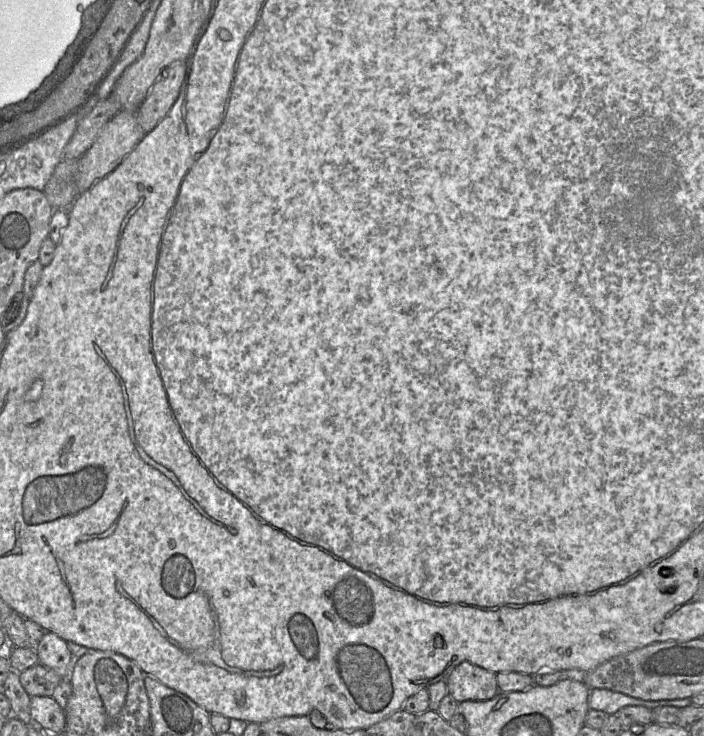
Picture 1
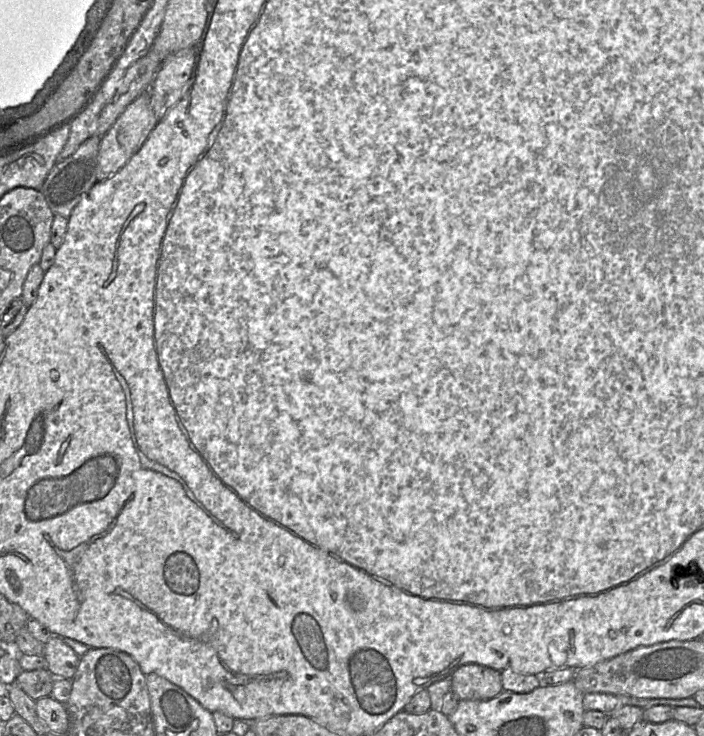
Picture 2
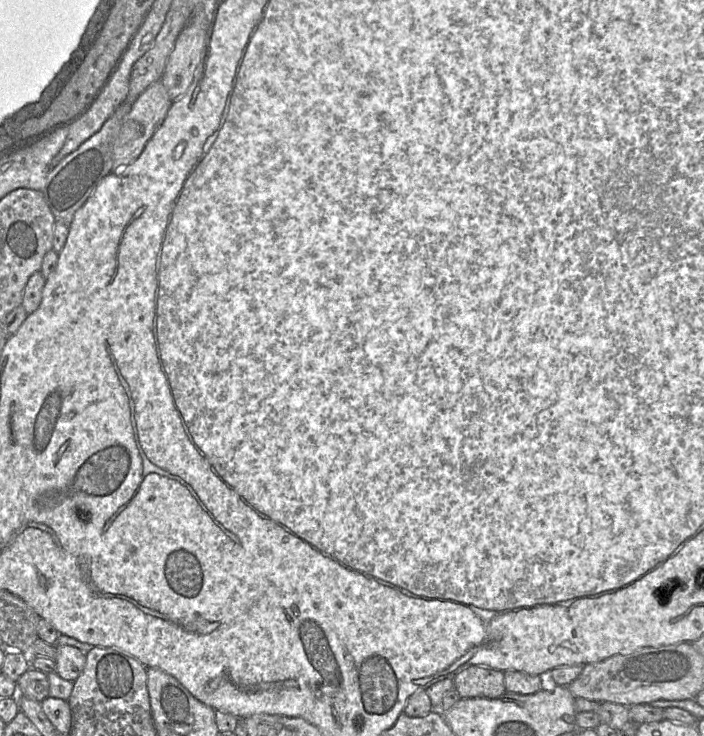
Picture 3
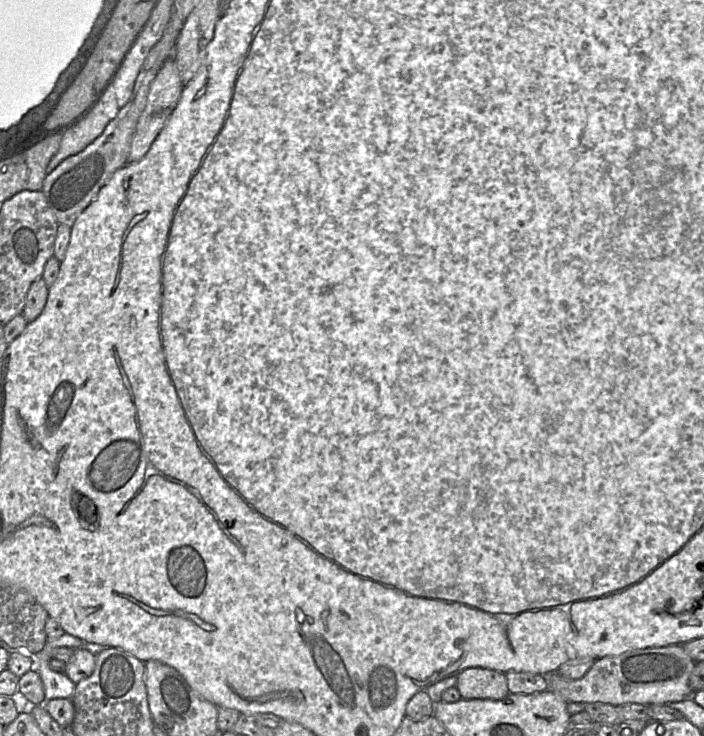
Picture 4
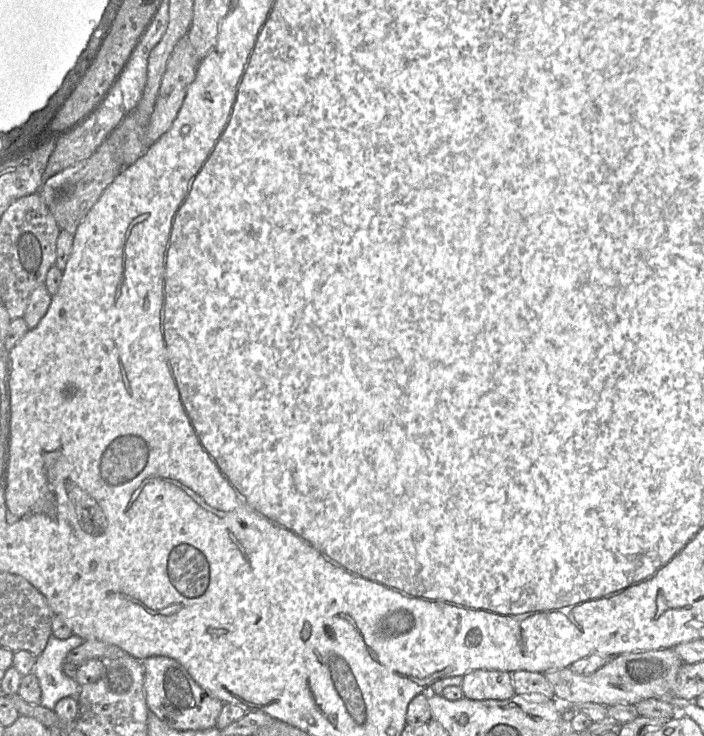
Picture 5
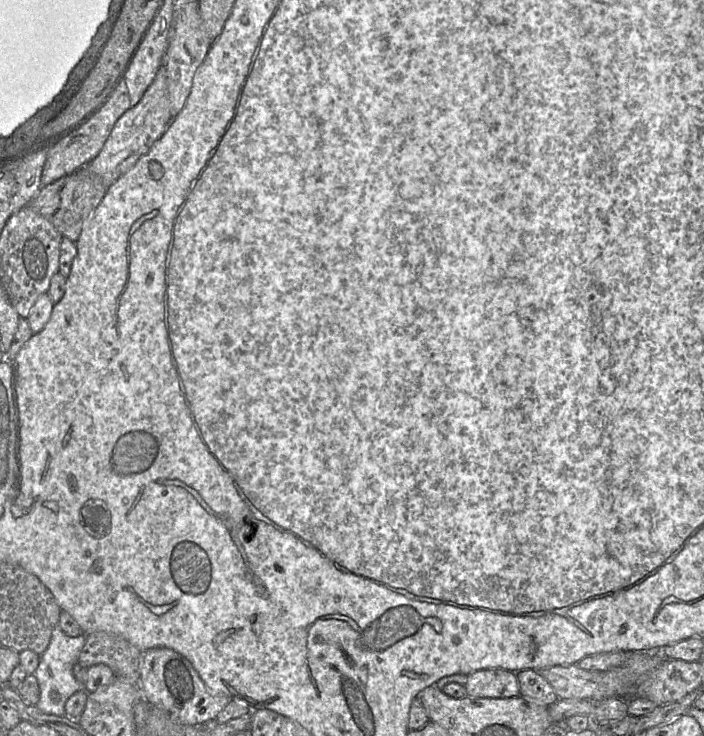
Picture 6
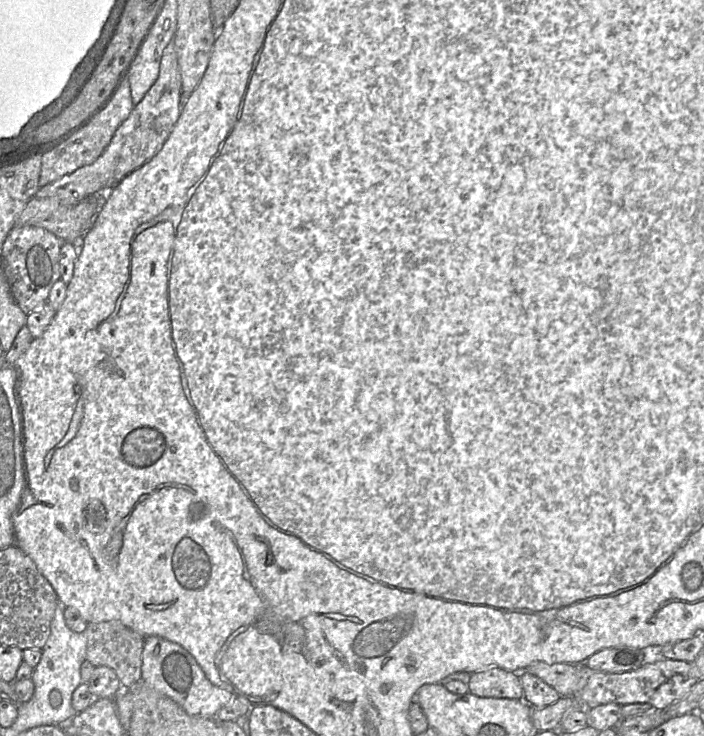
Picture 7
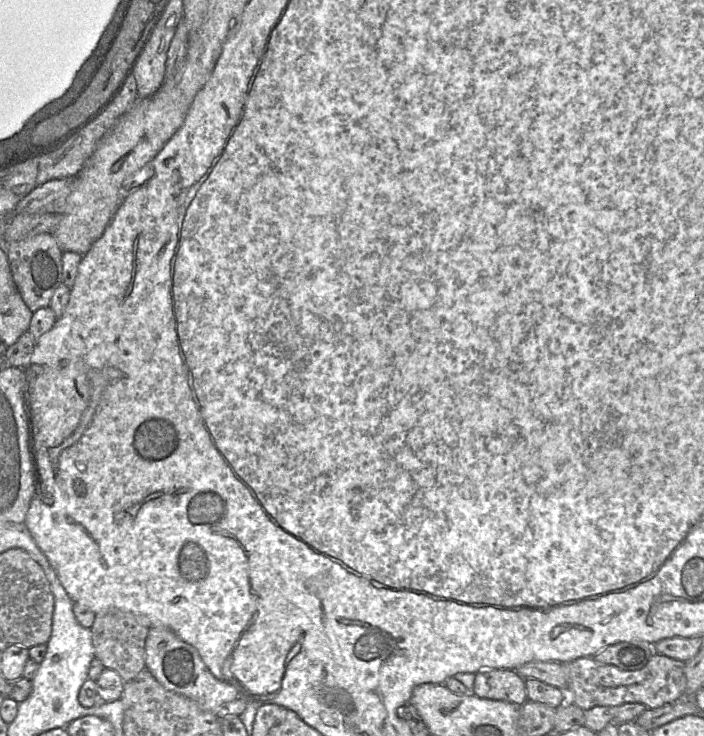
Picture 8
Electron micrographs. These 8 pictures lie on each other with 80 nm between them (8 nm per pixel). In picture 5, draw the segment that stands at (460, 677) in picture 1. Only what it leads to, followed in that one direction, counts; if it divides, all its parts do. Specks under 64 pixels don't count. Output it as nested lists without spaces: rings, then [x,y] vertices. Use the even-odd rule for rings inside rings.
[[[475,670],[462,677],[463,697],[472,700],[506,700],[515,695],[511,674],[496,670]]]

